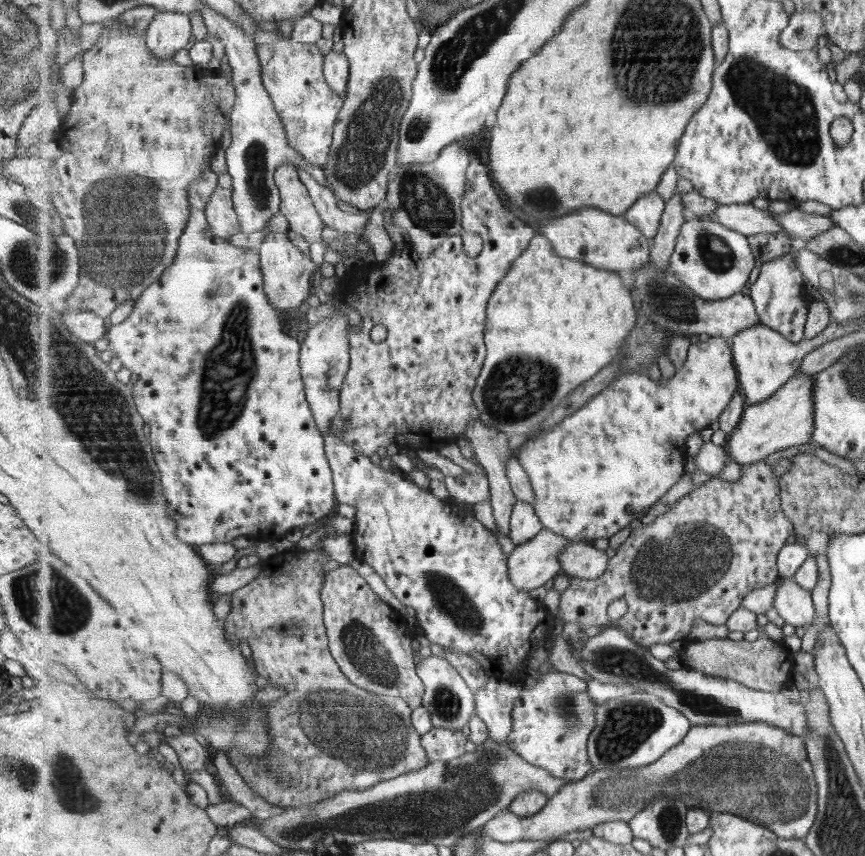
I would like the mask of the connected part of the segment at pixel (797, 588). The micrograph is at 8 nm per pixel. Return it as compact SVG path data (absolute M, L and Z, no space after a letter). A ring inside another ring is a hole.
M793 578L779 583L775 609L784 623L804 630L815 622L815 606L811 592L803 589Z

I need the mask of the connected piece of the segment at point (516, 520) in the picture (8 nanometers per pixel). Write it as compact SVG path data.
M517 501L511 519L511 538L510 542L517 546L529 542L541 532L544 527L542 520L536 513L534 503Z

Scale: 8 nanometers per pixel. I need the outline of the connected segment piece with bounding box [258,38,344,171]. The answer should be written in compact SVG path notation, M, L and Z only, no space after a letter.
M282 38L268 44L258 45L262 60L264 85L270 92L275 110L283 120L291 147L295 147L311 165L325 170L329 164L334 142L334 128L344 106L344 98L336 93L326 81L324 55L317 44L301 43L293 38Z

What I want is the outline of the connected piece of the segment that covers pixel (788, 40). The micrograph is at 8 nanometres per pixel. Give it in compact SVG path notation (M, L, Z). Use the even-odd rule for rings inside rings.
M807 11L794 12L790 25L782 32L780 41L784 47L794 51L815 49L819 36L826 33L826 24L821 13Z

